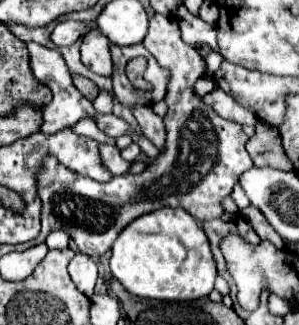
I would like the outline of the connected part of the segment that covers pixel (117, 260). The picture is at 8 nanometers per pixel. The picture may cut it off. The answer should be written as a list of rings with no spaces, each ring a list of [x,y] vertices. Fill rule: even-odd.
[[[161,207],[137,217],[111,247],[111,273],[133,295],[158,301],[193,301],[213,291],[217,267],[201,225],[185,211]]]

